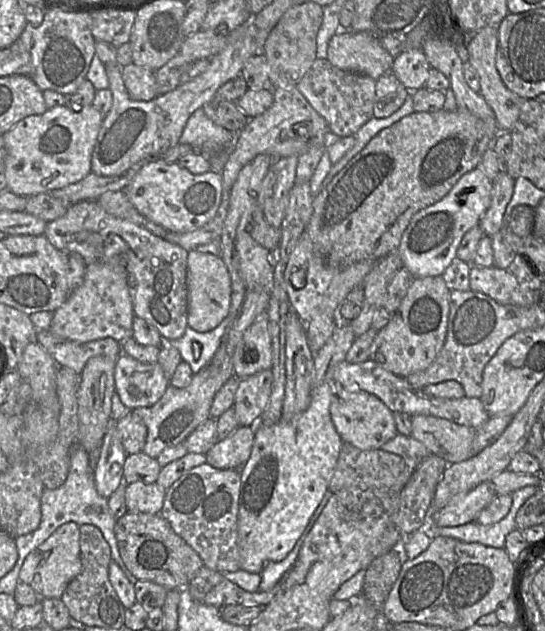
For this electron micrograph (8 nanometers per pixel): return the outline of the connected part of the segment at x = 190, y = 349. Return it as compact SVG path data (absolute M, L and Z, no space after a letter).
M229 315L212 331L199 333L187 327L184 334L176 340L164 343L176 348L193 373L207 366L219 349L222 337L234 320Z

